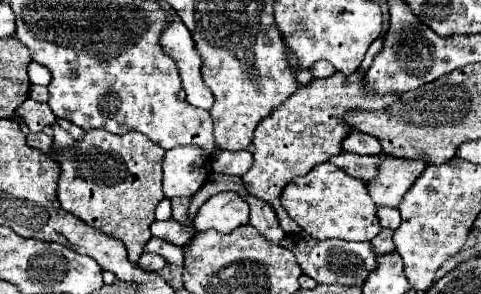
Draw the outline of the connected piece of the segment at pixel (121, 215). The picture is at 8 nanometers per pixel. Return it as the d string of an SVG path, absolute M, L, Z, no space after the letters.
M88 129L80 139L74 141L72 147L52 149L54 139L40 133L30 133L26 137L26 145L38 149L42 153L52 153L60 165L60 181L58 181L58 201L64 211L80 217L88 225L100 229L102 233L120 239L126 249L130 263L138 263L138 257L144 251L144 245L150 241L150 223L154 221L154 209L164 199L162 193L162 157L164 149L154 145L148 137L138 131L130 131L126 135L114 135L102 129Z

